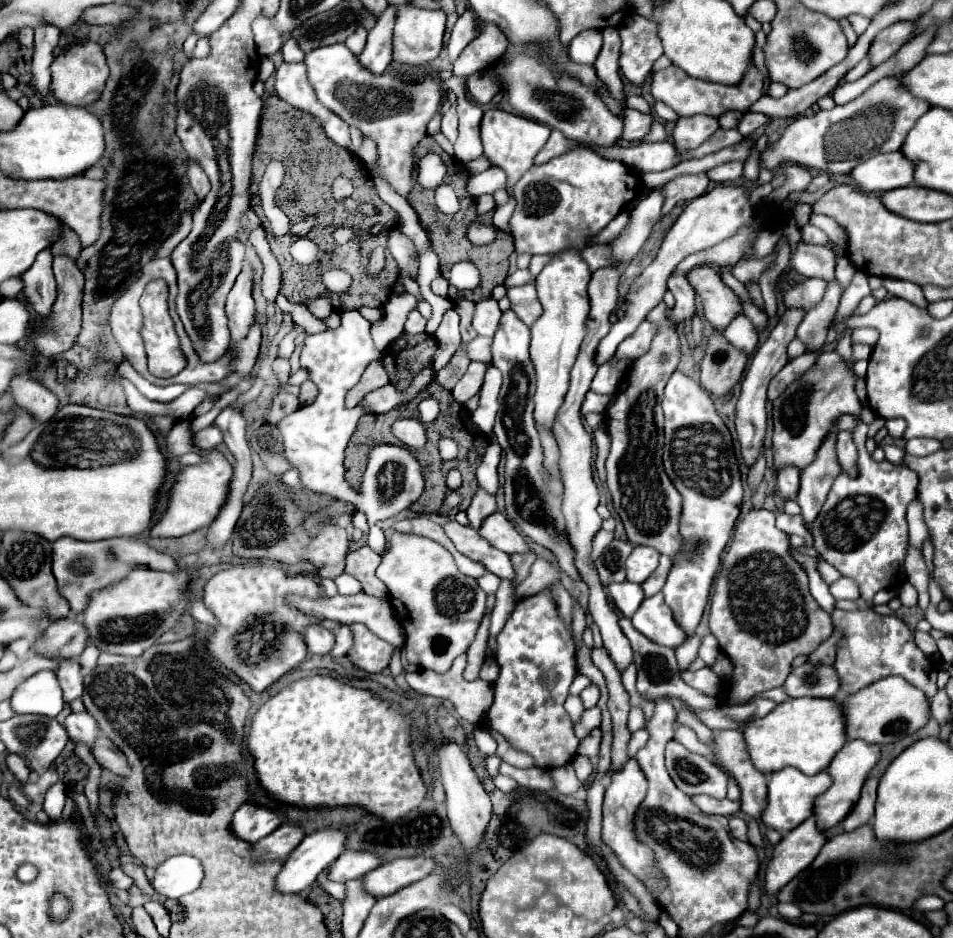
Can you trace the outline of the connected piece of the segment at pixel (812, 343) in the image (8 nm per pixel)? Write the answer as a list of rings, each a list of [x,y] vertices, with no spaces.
[[[832,282],[828,286],[822,302],[806,312],[804,320],[800,322],[800,326],[796,330],[796,338],[800,338],[806,348],[818,350],[824,346],[830,322],[836,314],[838,302],[840,302],[840,296],[842,296],[842,288],[838,286],[838,282]]]

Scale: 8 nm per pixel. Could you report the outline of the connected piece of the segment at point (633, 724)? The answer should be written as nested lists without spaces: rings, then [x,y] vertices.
[[[634,707],[630,709],[628,716],[628,730],[630,732],[636,732],[636,730],[640,730],[645,726],[646,720],[644,717],[644,713],[641,708]]]

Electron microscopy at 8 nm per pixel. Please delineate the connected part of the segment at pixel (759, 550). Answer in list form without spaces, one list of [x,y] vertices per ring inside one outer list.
[[[752,508],[734,526],[732,544],[726,548],[720,572],[714,578],[708,626],[718,638],[722,652],[732,660],[734,666],[730,680],[724,684],[728,704],[742,704],[760,692],[782,686],[790,674],[792,660],[798,654],[810,654],[834,632],[830,616],[808,592],[808,576],[790,556],[790,536],[774,526],[774,512]]]

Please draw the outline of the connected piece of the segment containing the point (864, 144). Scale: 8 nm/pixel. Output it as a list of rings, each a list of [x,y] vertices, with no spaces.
[[[882,78],[848,104],[796,118],[772,146],[772,158],[774,162],[788,160],[826,174],[850,174],[860,162],[876,154],[900,150],[906,134],[928,110],[930,106],[924,100],[900,88],[898,78]]]

